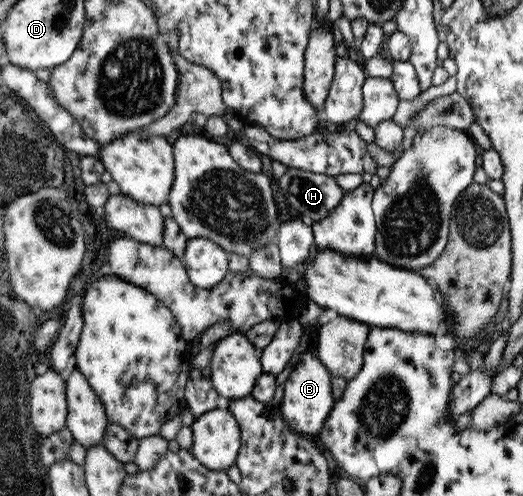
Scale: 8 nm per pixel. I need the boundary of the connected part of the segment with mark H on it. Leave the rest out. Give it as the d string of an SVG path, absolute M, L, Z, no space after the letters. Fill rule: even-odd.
M290 167L278 178L277 185L285 200L307 222L327 217L344 193L334 177Z

